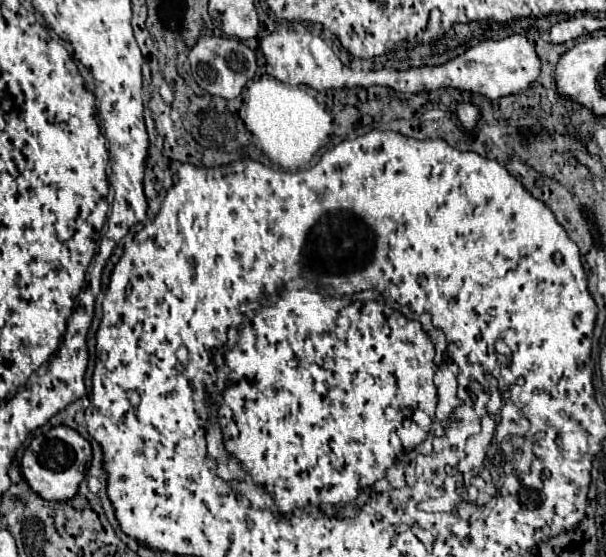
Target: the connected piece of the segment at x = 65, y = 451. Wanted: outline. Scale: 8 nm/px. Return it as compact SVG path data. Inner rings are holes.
M59 425L31 441L27 451L23 453L21 469L27 483L37 495L41 495L47 501L67 501L77 493L79 483L85 479L85 471L91 465L91 459L91 443L83 439L75 429Z

